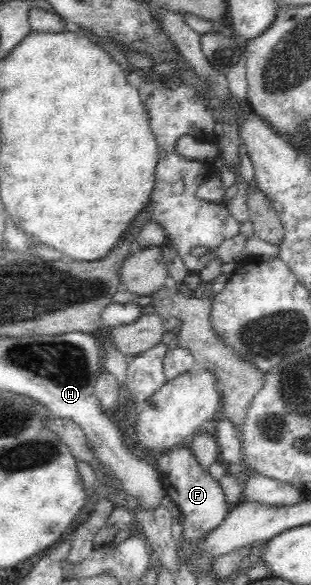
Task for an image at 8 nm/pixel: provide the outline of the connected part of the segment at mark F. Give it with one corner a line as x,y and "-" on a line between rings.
187,444
158,454
154,462
164,490
181,511
183,536
186,539
198,539
200,535
212,531
222,523
222,519
228,513
224,492
219,483
209,475
208,469
200,467
199,461

